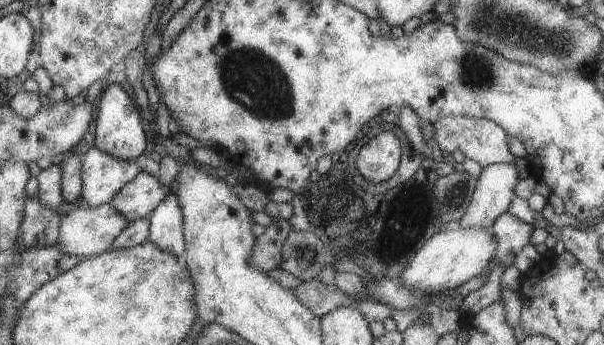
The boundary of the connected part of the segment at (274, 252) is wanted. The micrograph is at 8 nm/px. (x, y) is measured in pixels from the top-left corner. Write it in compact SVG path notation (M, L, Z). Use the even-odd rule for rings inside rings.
M273 220L265 227L265 231L257 237L257 243L253 247L253 255L249 257L249 263L253 269L265 273L271 269L279 268L278 266L283 261L281 249L283 243L292 231L290 221Z

